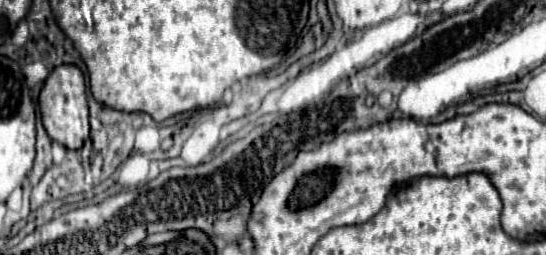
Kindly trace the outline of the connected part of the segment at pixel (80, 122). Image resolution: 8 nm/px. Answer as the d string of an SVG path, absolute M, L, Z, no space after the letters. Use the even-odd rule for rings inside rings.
M58 65L44 81L40 91L40 115L48 135L68 149L80 149L88 139L88 103L86 103L86 81L76 65Z

